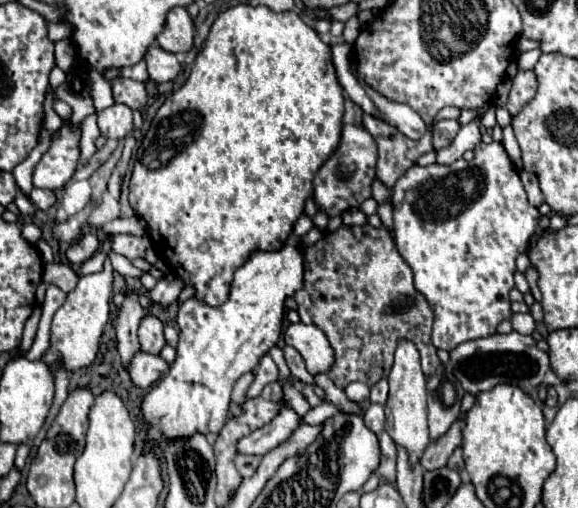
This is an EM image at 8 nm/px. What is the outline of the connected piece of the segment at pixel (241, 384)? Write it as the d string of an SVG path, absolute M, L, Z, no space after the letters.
M247 372L247 374L243 374L243 376L235 382L233 394L231 394L231 400L233 400L235 404L243 404L243 402L247 400L247 388L251 386L253 380L255 380L255 374L253 374L253 372Z

